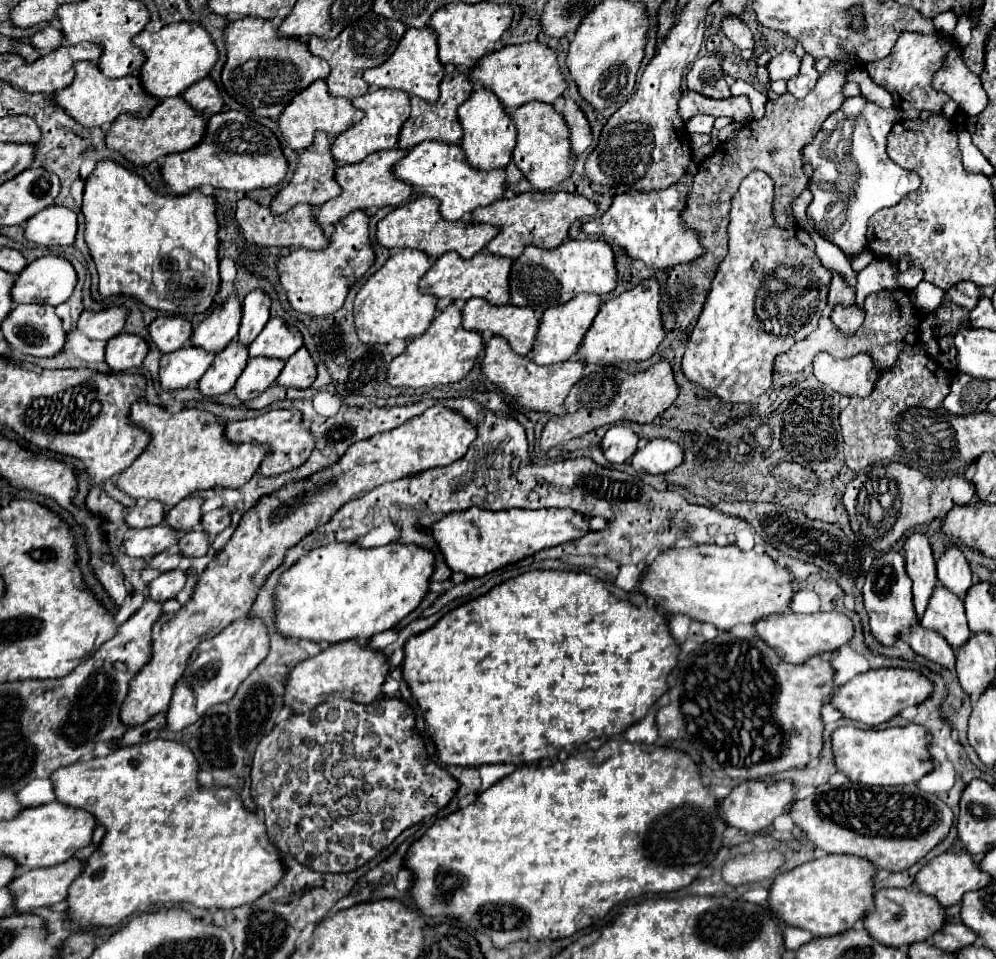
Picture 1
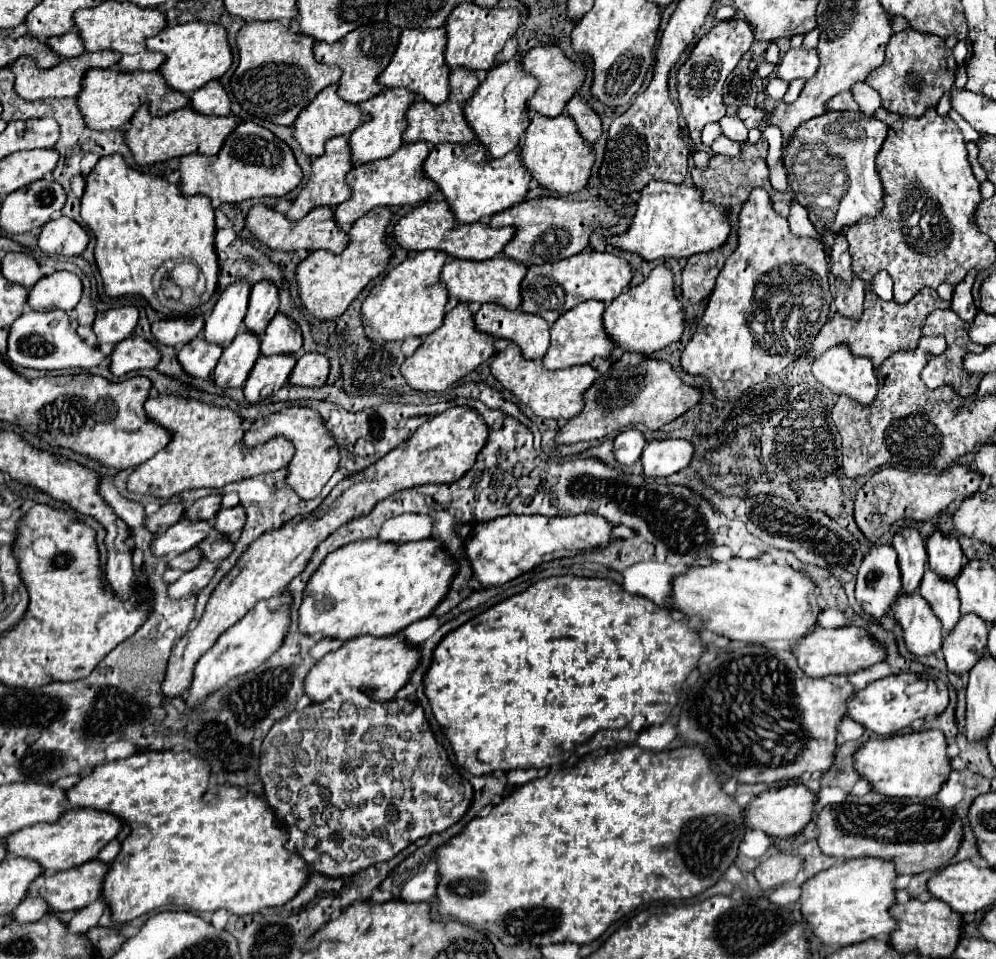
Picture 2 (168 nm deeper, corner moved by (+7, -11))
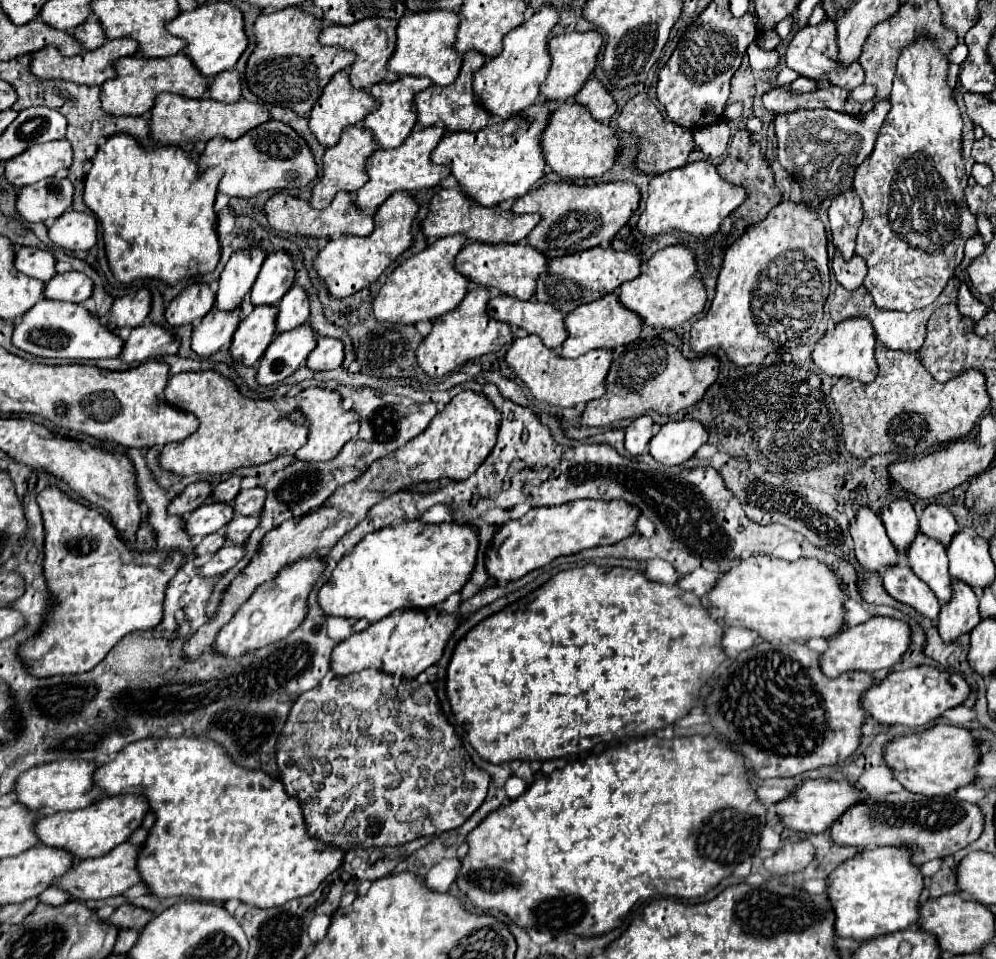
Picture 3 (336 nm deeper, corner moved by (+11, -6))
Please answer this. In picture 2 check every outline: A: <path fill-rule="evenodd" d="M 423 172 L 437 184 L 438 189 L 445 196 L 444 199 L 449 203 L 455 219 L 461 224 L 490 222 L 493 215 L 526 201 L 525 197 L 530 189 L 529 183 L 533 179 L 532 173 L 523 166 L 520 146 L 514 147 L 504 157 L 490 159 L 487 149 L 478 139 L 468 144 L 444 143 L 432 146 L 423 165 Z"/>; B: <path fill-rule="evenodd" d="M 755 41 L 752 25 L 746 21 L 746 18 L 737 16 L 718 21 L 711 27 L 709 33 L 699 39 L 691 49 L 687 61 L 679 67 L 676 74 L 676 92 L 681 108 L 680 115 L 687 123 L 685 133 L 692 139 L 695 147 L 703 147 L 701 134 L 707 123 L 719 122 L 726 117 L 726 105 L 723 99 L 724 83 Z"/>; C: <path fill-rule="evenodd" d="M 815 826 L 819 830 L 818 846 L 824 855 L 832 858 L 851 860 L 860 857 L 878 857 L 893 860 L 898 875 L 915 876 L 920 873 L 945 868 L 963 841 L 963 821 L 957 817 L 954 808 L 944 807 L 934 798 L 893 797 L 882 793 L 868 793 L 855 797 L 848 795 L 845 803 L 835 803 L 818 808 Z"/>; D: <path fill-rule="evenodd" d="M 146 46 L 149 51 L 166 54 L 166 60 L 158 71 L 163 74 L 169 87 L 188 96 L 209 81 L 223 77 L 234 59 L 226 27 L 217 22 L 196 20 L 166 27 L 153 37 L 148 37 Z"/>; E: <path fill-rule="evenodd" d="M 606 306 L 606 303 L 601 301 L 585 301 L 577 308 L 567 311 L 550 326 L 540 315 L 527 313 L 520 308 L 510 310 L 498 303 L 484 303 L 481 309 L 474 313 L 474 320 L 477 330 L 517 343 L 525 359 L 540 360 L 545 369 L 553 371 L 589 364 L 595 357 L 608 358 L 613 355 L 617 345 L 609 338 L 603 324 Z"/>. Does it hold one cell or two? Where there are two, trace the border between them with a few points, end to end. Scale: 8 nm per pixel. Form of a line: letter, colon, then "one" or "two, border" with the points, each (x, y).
A: one
B: one
C: one
D: one
E: two, border (551, 326), (549, 329), (549, 346), (541, 361)

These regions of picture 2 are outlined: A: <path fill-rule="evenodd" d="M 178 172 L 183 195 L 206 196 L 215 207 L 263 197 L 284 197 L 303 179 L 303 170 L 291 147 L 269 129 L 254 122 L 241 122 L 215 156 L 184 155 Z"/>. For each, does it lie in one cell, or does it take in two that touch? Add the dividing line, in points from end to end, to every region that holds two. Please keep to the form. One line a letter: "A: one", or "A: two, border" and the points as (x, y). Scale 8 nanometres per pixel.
A: one

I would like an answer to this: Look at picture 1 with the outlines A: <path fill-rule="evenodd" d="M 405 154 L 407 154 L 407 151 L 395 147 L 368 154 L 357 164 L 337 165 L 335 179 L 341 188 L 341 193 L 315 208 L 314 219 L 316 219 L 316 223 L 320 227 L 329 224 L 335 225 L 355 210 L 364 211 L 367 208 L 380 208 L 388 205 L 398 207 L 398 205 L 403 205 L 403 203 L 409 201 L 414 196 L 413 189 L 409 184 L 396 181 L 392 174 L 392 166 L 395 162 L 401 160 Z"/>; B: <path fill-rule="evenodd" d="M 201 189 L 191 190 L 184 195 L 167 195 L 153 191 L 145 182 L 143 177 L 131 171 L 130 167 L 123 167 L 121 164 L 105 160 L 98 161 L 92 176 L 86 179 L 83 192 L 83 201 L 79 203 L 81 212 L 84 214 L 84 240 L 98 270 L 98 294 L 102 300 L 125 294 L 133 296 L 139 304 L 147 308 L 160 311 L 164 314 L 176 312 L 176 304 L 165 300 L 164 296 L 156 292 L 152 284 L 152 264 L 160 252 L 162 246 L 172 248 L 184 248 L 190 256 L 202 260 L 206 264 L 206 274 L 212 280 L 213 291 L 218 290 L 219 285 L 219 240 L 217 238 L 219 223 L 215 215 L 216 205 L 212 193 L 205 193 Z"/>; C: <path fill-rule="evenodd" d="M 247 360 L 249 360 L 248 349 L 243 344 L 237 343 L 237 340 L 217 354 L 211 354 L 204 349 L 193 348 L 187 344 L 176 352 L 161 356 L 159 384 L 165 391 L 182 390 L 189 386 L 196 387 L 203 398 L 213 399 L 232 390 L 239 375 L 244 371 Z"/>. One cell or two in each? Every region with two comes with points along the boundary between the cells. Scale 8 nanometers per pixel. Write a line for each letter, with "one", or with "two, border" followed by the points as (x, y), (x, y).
A: one
B: one
C: two, border (215, 354), (209, 366), (197, 380), (196, 386)

